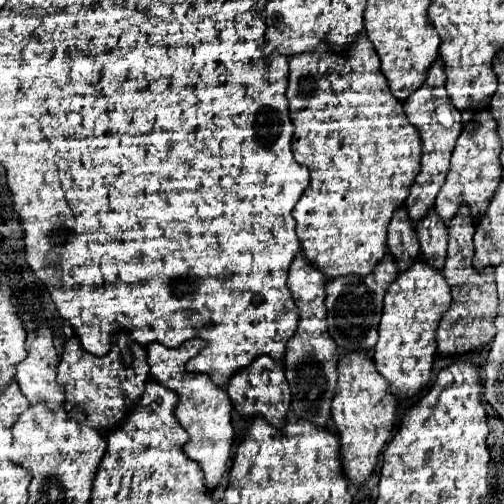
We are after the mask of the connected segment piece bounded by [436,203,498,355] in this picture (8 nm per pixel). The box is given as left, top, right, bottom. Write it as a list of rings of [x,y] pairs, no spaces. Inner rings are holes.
[[[462,203],[458,213],[448,221],[448,233],[450,233],[450,241],[448,241],[444,277],[452,289],[452,305],[444,313],[444,317],[438,325],[436,339],[438,339],[438,353],[456,355],[456,353],[466,353],[466,351],[478,349],[478,347],[486,345],[488,341],[492,341],[492,337],[496,335],[494,317],[496,317],[498,297],[496,297],[496,283],[494,283],[494,269],[484,267],[482,271],[476,271],[472,267],[474,219],[470,215],[468,205]]]

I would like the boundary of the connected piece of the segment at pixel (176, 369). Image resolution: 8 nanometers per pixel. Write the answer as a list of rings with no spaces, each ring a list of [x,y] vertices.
[[[188,339],[176,349],[162,347],[160,343],[150,343],[148,345],[148,363],[150,363],[150,375],[156,379],[160,385],[166,389],[172,389],[178,393],[178,405],[176,405],[176,417],[182,423],[182,427],[188,431],[190,439],[184,445],[184,453],[198,461],[204,475],[206,475],[206,487],[214,489],[218,487],[222,473],[226,471],[226,463],[230,459],[230,449],[232,449],[232,439],[234,439],[234,429],[230,423],[230,413],[232,413],[232,401],[228,393],[212,385],[212,379],[206,373],[188,373],[186,363],[192,355],[200,353],[206,347],[204,339]]]

